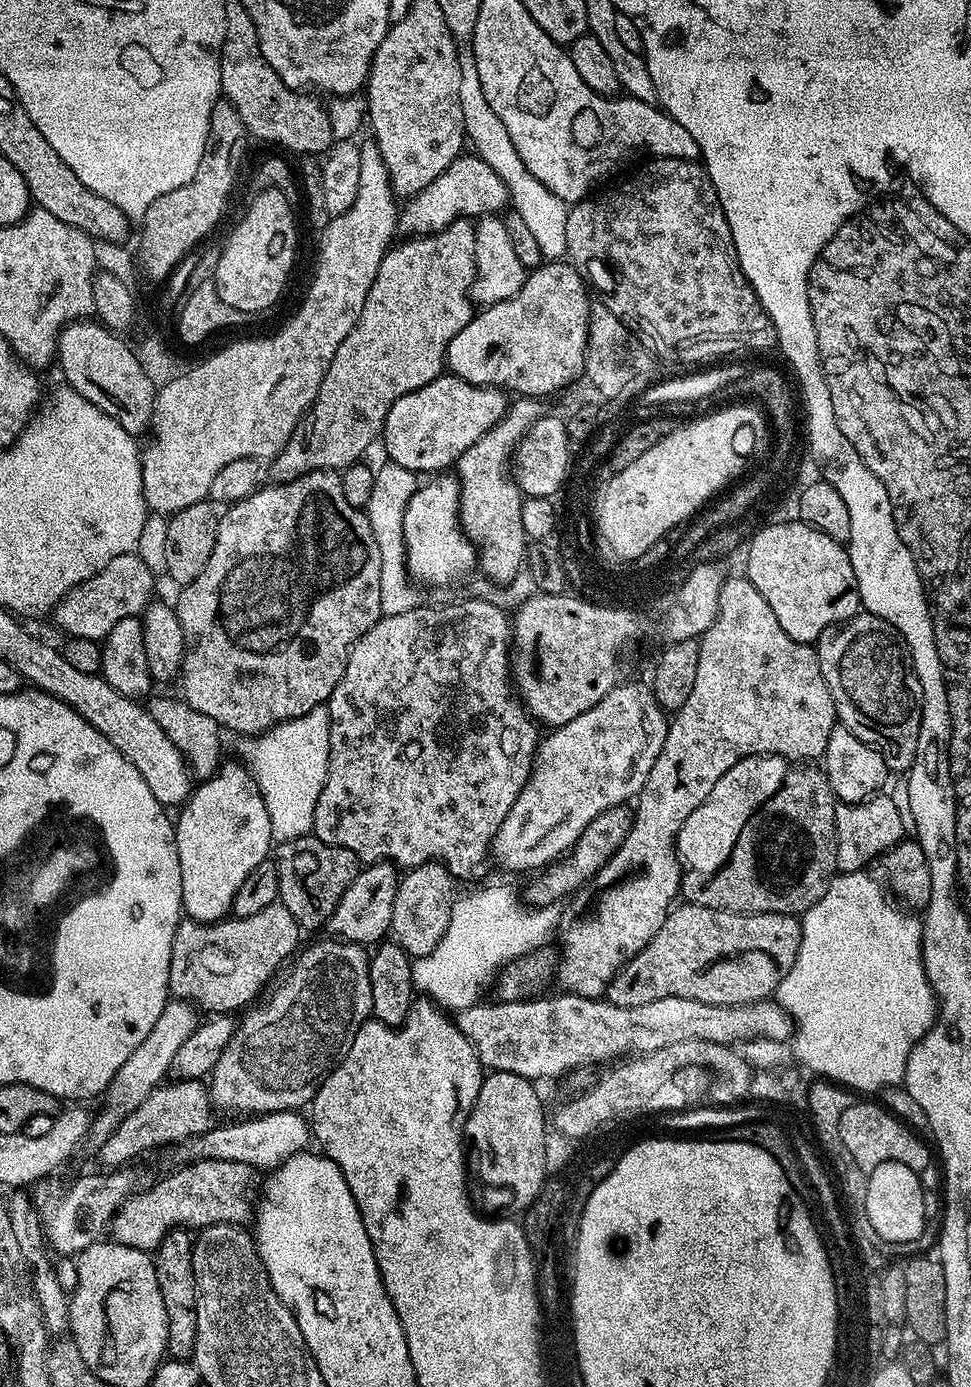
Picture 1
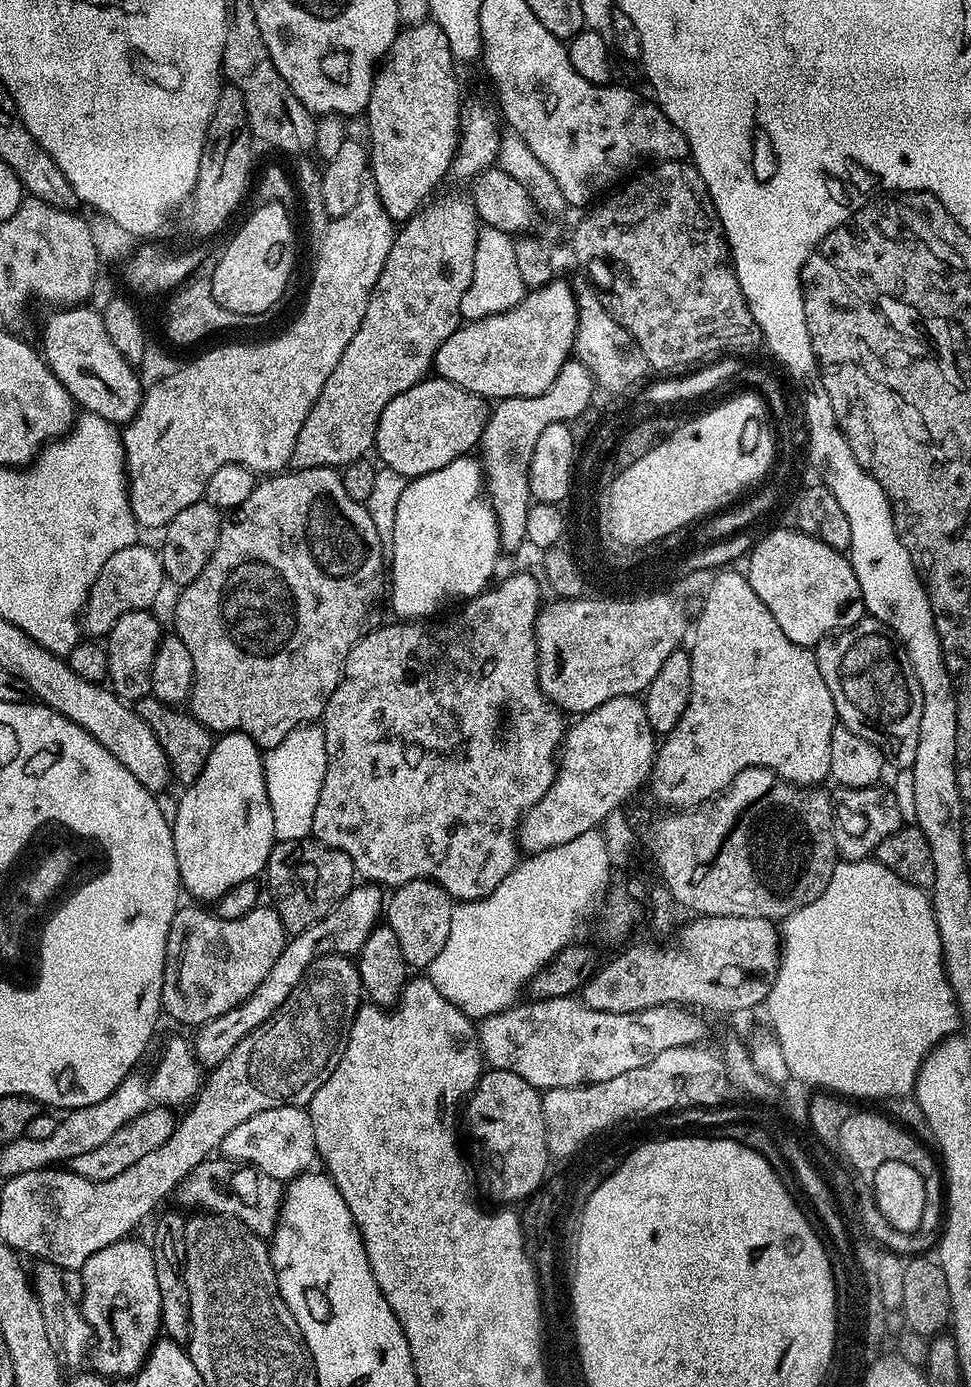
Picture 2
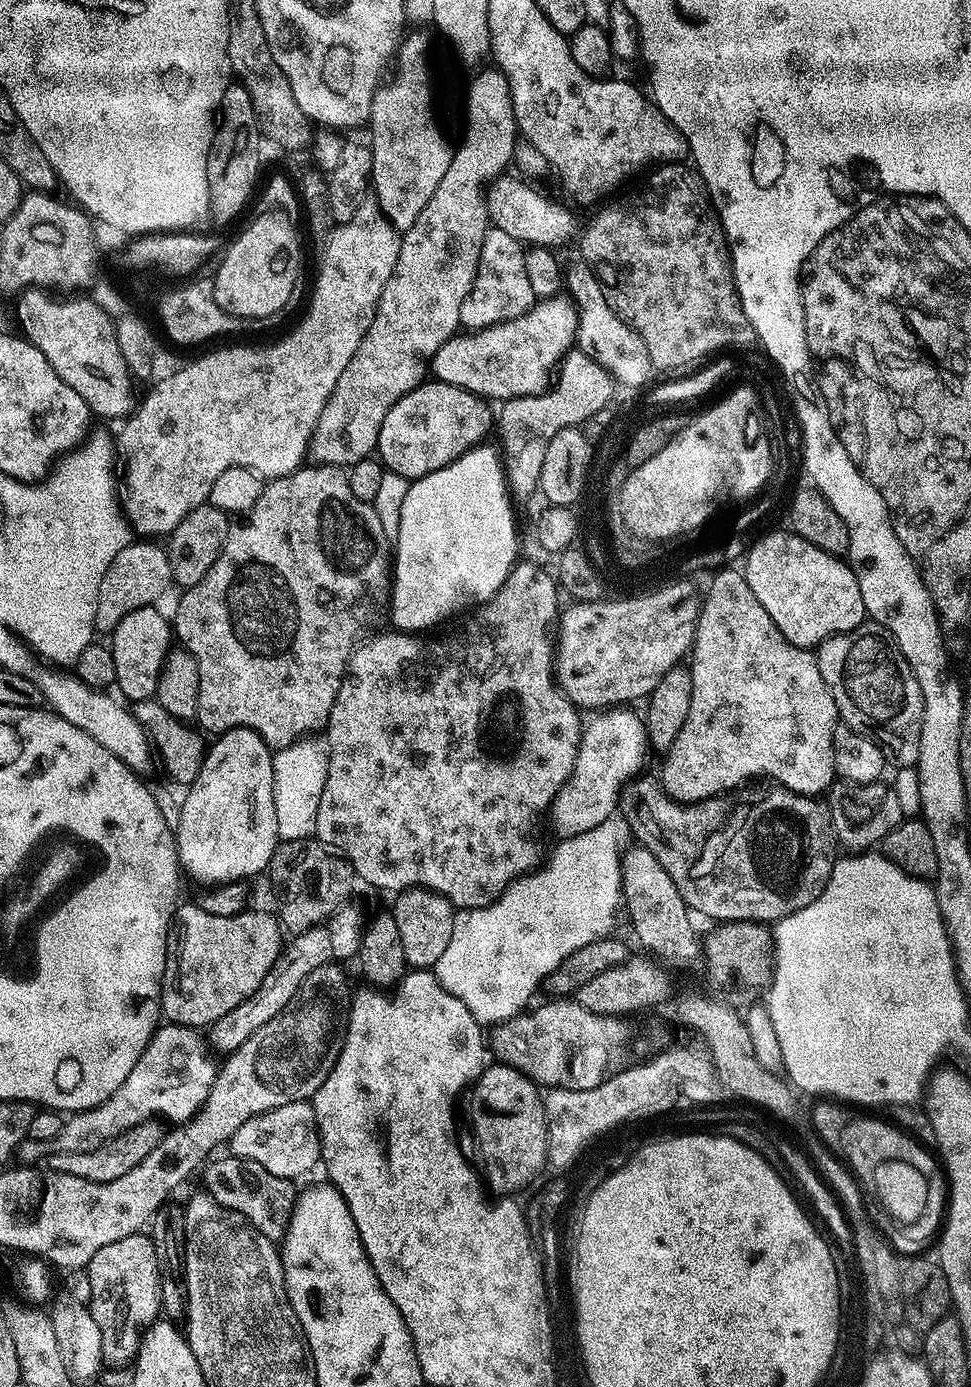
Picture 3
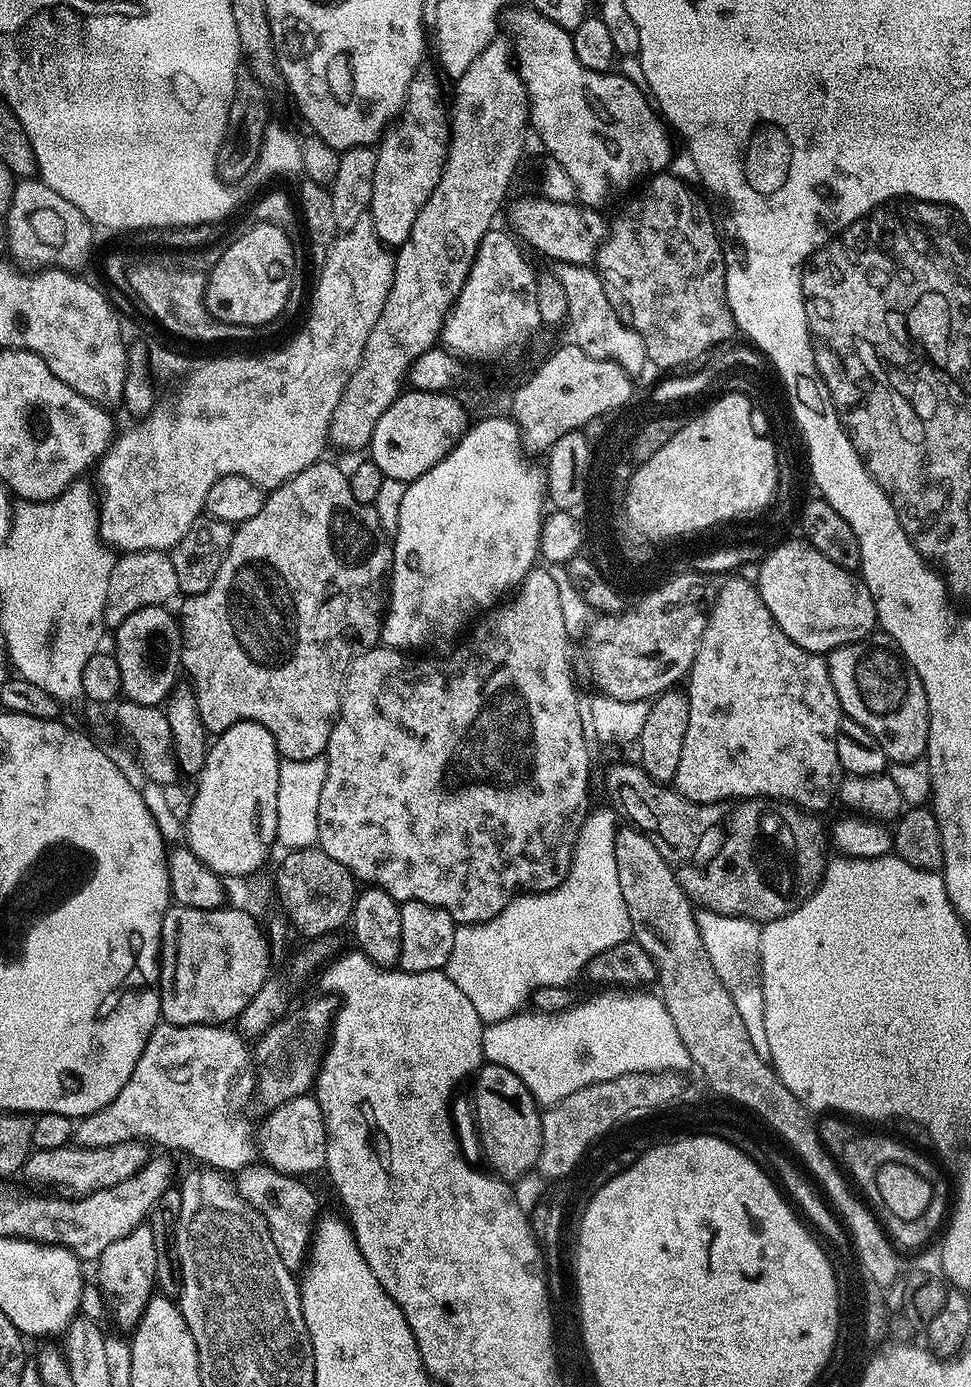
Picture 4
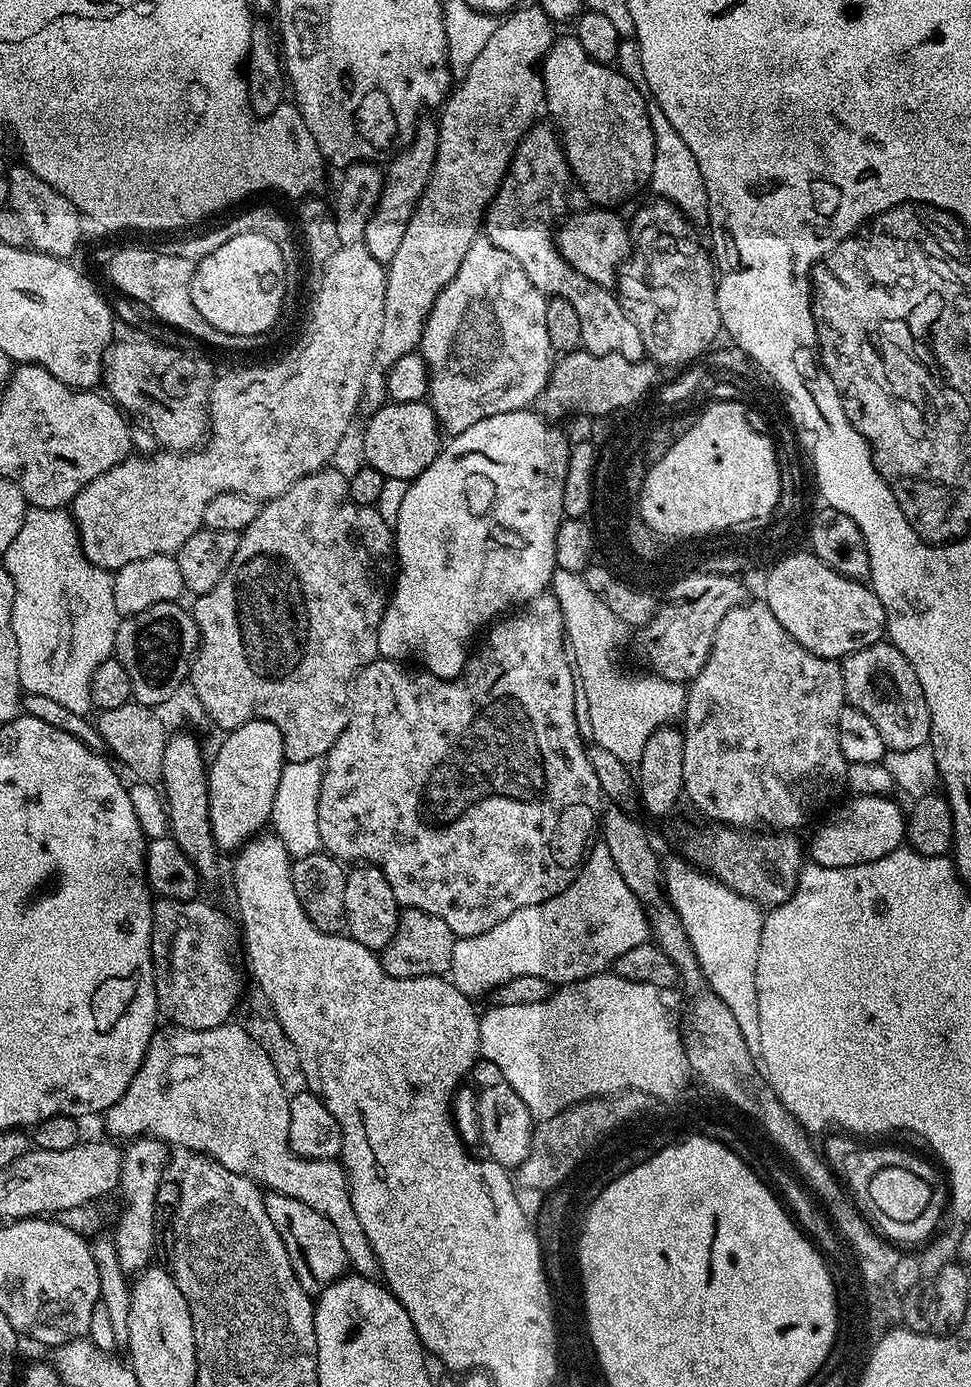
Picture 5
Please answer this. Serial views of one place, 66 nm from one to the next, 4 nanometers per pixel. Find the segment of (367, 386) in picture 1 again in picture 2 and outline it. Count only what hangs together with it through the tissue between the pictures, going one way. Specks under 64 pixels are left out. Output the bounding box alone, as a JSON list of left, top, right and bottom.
[291,195,482,470]

